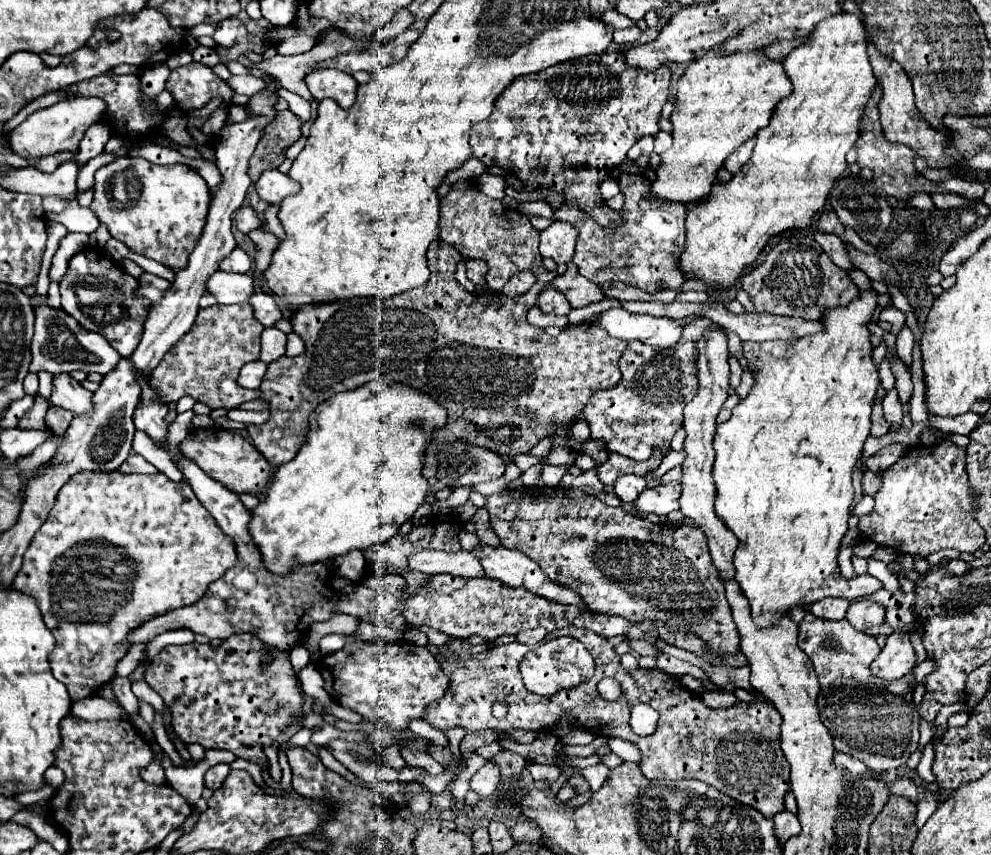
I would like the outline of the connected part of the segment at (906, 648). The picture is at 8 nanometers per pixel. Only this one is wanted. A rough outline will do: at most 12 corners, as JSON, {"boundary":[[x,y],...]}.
{"boundary":[[892,633],[872,675],[898,681],[916,665],[908,633]]}

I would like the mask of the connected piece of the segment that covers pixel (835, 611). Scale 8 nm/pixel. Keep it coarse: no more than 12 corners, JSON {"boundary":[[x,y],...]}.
{"boundary":[[822,599],[810,605],[820,619],[840,621],[848,609],[844,599]]}

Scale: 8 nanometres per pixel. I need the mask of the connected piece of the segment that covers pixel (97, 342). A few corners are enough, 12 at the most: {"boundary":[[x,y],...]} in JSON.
{"boundary":[[36,307],[30,371],[108,375],[120,355],[66,311]]}

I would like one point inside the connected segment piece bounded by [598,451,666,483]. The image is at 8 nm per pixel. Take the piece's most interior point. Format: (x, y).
(608, 472)

